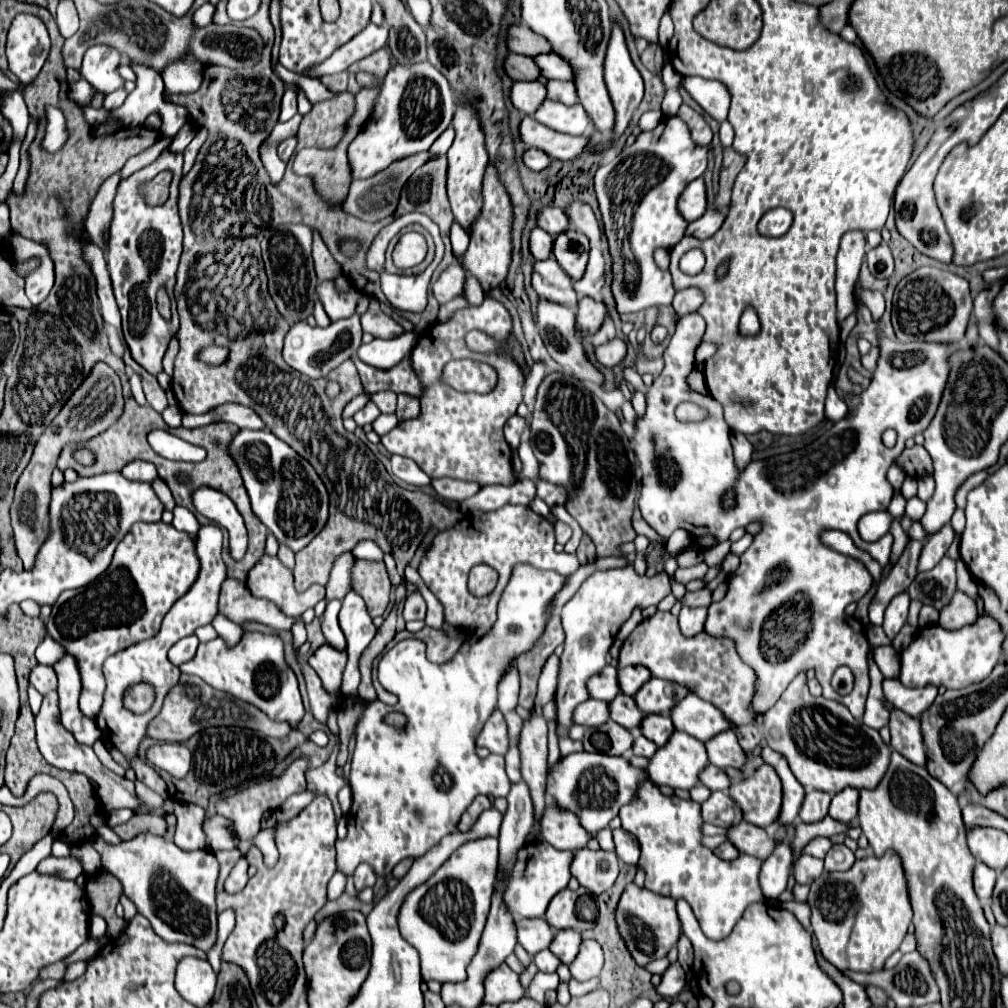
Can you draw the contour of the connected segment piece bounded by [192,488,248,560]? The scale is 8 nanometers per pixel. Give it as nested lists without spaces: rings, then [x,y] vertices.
[[[200,488],[194,492],[194,506],[200,514],[204,514],[206,518],[210,518],[212,522],[216,522],[218,526],[224,526],[230,534],[230,554],[234,560],[242,560],[244,552],[246,552],[246,526],[244,520],[240,516],[240,512],[236,510],[234,502],[214,490],[214,488]]]

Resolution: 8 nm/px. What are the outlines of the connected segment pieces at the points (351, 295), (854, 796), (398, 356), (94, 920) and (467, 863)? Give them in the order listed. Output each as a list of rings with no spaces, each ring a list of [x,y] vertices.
[[[332,280],[322,282],[316,292],[320,294],[324,310],[332,322],[340,320],[340,318],[350,318],[356,312],[356,306],[358,306],[361,296],[360,291],[354,287],[348,292],[336,290],[336,284]]]
[[[844,788],[832,798],[830,804],[830,816],[840,822],[850,822],[858,814],[858,790],[856,788]]]
[[[404,332],[392,340],[374,338],[370,344],[362,344],[358,350],[358,358],[376,368],[390,368],[398,364],[415,346],[417,334]]]
[[[92,916],[90,918],[90,936],[92,938],[106,936],[106,922],[100,916]]]
[[[492,836],[472,840],[460,846],[430,880],[406,896],[398,918],[400,932],[420,954],[424,982],[460,982],[466,976],[466,964],[476,952],[490,910],[496,866],[498,840]]]

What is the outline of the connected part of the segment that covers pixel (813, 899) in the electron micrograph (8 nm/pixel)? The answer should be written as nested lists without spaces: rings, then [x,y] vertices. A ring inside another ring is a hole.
[[[892,850],[882,858],[868,856],[856,860],[846,872],[822,872],[810,884],[808,904],[820,952],[840,970],[882,970],[890,954],[898,950],[912,920],[902,864]]]

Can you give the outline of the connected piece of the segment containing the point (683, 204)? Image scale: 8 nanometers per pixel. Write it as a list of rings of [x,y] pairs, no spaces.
[[[696,178],[682,192],[678,200],[678,210],[688,222],[692,222],[692,220],[698,220],[706,212],[706,208],[708,208],[708,200],[706,200],[704,178]]]

